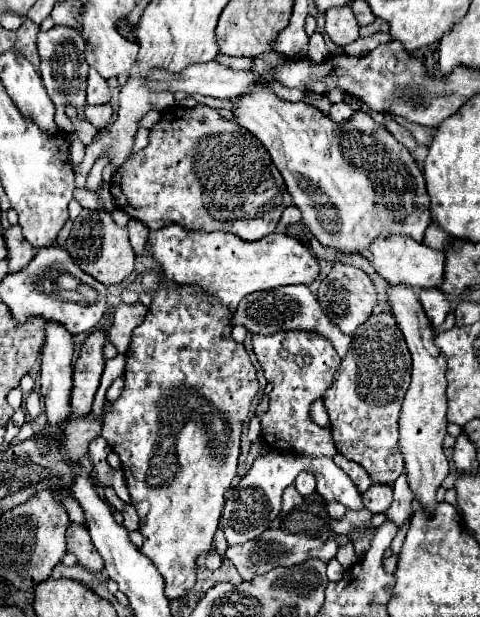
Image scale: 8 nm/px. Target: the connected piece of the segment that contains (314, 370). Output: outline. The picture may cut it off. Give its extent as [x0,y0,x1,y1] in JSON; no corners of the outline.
[253,331,341,457]

